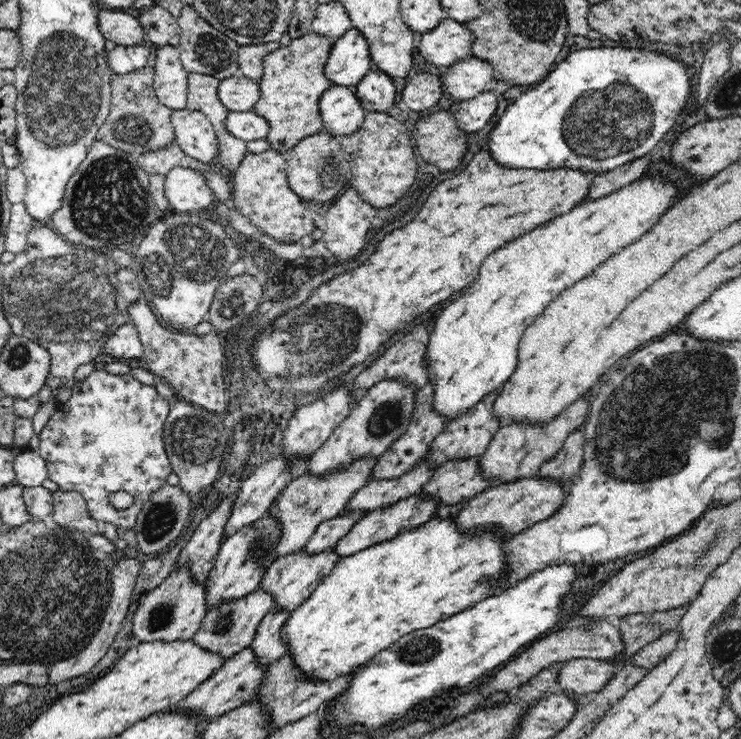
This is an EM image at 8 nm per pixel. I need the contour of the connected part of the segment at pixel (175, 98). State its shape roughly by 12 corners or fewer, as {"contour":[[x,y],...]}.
{"contour":[[171,45],[157,48],[154,91],[174,111],[187,109],[188,72]]}

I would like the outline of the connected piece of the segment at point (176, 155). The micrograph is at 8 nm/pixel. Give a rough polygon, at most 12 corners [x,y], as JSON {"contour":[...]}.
{"contour":[[176,144],[144,153],[137,161],[149,175],[174,167],[196,169],[199,160]]}

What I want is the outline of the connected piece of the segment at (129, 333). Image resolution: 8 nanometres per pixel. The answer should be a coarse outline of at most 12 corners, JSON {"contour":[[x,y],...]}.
{"contour":[[132,322],[109,336],[104,350],[116,358],[141,359],[140,334]]}

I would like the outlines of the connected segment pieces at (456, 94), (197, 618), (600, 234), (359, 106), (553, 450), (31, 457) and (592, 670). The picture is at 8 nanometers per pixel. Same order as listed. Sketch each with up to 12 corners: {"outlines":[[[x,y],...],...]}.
{"outlines":[[[480,58],[457,61],[439,76],[454,98],[486,91],[492,66]],[[187,568],[139,598],[140,643],[190,640],[207,613]],[[662,176],[487,256],[424,365],[452,422],[516,370],[560,292],[678,200]],[[332,85],[320,97],[324,129],[336,137],[364,124],[356,88]],[[582,395],[547,425],[501,426],[479,458],[494,487],[537,477],[584,424]],[[17,450],[14,483],[39,487],[49,478],[37,450]],[[570,659],[558,688],[600,692],[614,680],[614,661]]]}

